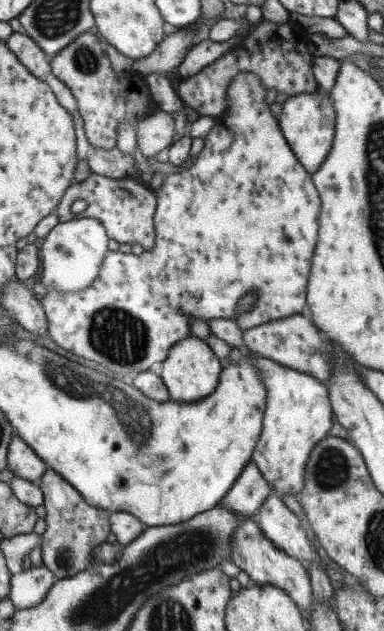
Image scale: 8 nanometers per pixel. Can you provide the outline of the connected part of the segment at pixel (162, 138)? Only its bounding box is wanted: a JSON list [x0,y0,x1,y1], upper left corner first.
[137,109,175,157]

